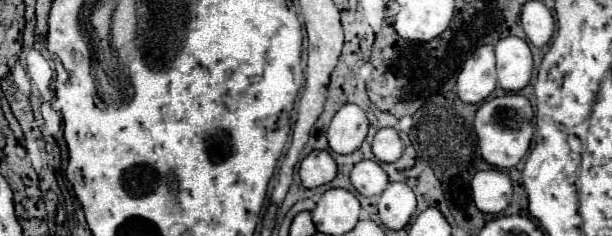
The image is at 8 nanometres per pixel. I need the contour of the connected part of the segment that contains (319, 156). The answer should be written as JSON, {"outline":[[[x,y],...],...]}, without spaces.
{"outline":[[[314,151],[300,161],[300,179],[308,189],[330,183],[336,177],[336,163],[328,151]]]}

